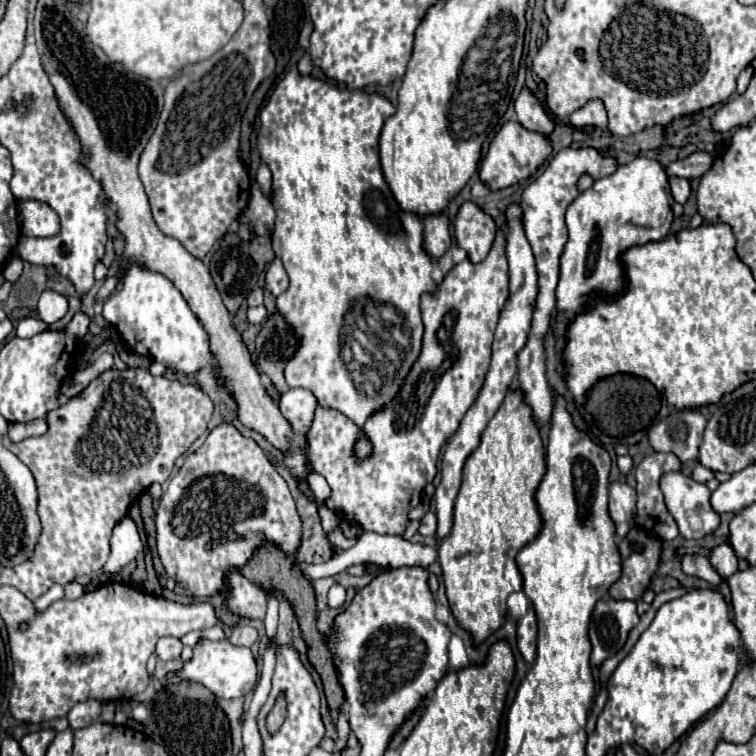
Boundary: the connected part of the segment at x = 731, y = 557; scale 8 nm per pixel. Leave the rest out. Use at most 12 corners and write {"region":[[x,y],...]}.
{"region":[[719,545],[709,561],[723,579],[737,571],[737,555],[731,545]]}

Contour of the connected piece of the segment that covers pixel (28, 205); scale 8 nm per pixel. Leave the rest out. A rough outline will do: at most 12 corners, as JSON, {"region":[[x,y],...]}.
{"region":[[39,201],[19,203],[21,233],[53,237],[59,215]]}

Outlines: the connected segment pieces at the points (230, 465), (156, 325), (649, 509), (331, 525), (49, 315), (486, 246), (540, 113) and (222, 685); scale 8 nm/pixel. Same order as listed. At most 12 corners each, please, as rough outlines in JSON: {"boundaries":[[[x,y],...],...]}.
{"boundaries":[[[219,423],[157,507],[161,563],[193,597],[301,521],[263,449]],[[133,263],[103,305],[139,355],[193,375],[209,335],[179,289]],[[651,453],[635,467],[637,525],[661,541],[679,535],[659,479],[681,471],[673,453]],[[319,505],[319,515],[325,533],[339,527],[339,519],[333,511]],[[43,291],[37,317],[47,327],[63,319],[69,303],[55,291]],[[473,201],[455,219],[457,245],[473,263],[487,257],[497,227]],[[527,87],[515,99],[525,129],[551,135],[555,127]],[[199,641],[193,659],[167,683],[195,681],[215,697],[253,691],[257,663],[249,647]]]}

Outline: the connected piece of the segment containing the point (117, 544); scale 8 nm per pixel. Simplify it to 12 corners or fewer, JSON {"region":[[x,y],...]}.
{"region":[[125,517],[113,529],[105,575],[119,573],[143,549],[137,525]]}

